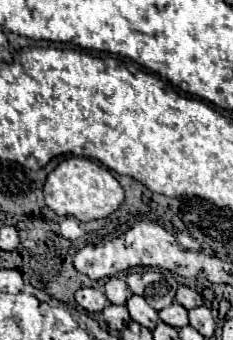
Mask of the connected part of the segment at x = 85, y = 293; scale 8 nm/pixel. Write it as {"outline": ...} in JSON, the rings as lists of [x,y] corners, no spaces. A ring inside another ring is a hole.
{"outline":[[[80,288],[80,290],[76,290],[76,302],[90,314],[102,312],[110,304],[106,294],[96,290],[96,288]]]}

